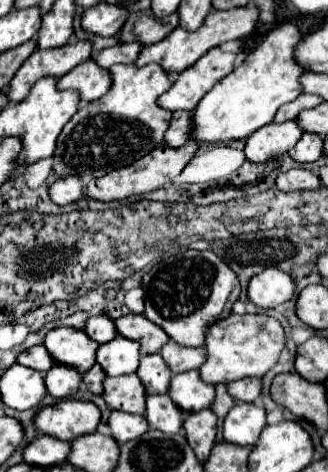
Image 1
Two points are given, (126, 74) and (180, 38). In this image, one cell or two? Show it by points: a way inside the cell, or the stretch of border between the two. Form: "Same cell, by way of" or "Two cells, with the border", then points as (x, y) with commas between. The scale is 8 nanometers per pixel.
Two cells, with the border (135, 64), (139, 67), (144, 67), (149, 63), (158, 63), (173, 77)

